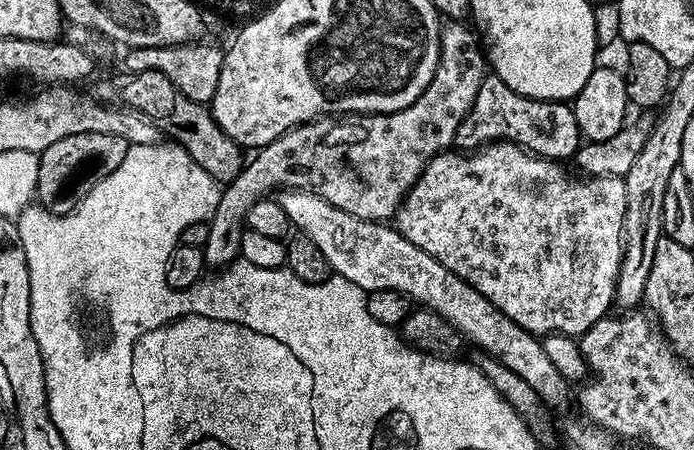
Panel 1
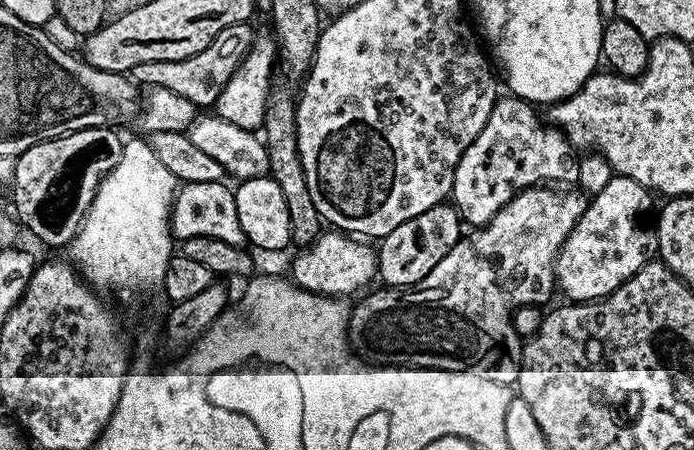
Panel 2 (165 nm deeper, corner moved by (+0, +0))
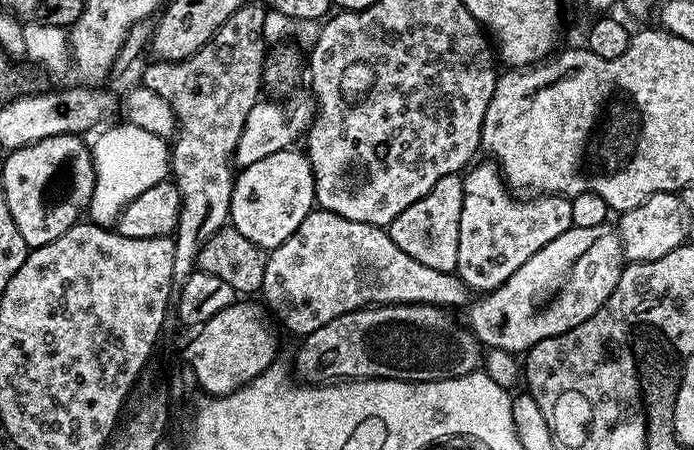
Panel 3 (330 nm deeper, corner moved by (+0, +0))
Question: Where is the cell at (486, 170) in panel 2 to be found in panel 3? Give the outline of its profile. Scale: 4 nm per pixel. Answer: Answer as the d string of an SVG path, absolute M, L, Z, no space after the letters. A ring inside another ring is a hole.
M487 163L469 167L463 177L464 201L458 226L458 262L455 273L476 294L487 294L502 286L510 278L510 274L514 274L514 270L518 270L518 266L526 262L526 258L538 254L538 250L546 246L546 242L554 242L558 234L566 234L566 230L572 227L572 202L569 197L536 194L531 198L524 198L528 200L515 200L499 167L495 163Z

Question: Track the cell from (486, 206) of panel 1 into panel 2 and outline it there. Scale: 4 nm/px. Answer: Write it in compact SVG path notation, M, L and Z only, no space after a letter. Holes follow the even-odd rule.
M613 175L603 190L591 197L588 208L578 218L576 228L566 238L562 250L556 255L555 287L565 292L572 302L602 300L610 295L622 282L629 280L639 268L653 259L656 252L656 229L654 227L654 208L652 212L653 193L625 176Z

